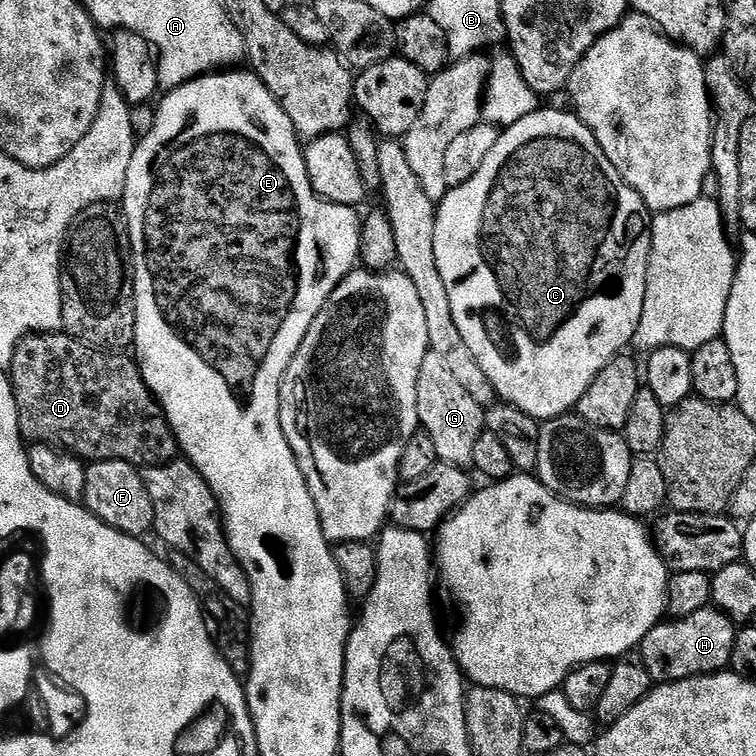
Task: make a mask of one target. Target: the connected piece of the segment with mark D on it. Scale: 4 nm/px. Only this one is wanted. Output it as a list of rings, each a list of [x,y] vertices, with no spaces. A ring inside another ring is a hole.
[[[37,332],[34,336],[27,336],[18,347],[10,365],[10,379],[12,382],[12,393],[16,399],[18,406],[18,422],[20,423],[20,434],[25,441],[32,444],[51,444],[57,450],[72,453],[73,456],[79,456],[85,462],[95,462],[98,460],[117,460],[118,462],[126,462],[133,464],[135,468],[141,470],[146,468],[154,468],[158,464],[170,464],[177,459],[178,445],[176,435],[172,433],[172,428],[168,424],[168,420],[164,416],[163,410],[156,402],[156,397],[152,395],[152,391],[146,386],[146,382],[140,373],[140,365],[131,355],[113,354],[108,350],[98,348],[90,348],[87,344],[83,344],[81,340],[75,340],[73,336],[59,332]]]

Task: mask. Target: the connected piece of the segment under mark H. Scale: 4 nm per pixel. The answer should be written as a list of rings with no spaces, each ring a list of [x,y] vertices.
[[[711,606],[681,620],[668,618],[646,634],[638,649],[638,660],[657,685],[710,676],[725,671],[731,665],[737,631],[737,625],[725,612]]]

